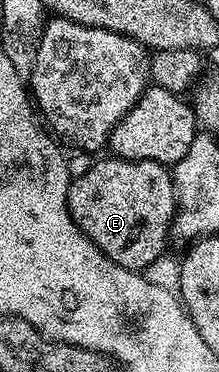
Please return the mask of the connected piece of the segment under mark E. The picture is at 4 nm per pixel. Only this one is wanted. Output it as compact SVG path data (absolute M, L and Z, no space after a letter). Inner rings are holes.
M119 158L97 159L86 174L78 178L68 190L68 212L72 221L118 266L132 272L143 273L164 252L164 243L170 240L172 220L176 217L176 191L172 185L172 173L167 167L149 160L121 160ZM128 172L144 172L144 204L140 201L140 188Z

